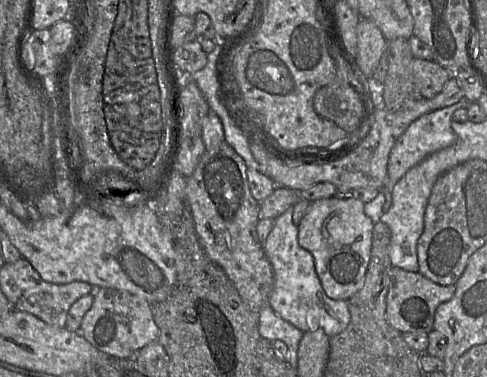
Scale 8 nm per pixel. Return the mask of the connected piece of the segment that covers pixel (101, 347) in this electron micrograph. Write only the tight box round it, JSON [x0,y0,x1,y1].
[79,288,159,358]

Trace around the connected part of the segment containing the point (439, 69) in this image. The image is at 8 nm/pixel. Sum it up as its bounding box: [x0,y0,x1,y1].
[412,58,452,99]

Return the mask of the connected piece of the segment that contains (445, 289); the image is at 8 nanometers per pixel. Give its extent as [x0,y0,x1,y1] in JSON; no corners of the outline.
[386,266,455,333]

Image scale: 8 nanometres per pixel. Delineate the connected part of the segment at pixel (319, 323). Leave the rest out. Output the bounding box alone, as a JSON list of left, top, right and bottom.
[263,207,350,337]

